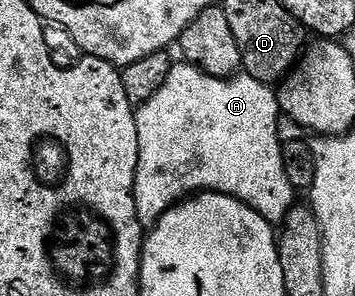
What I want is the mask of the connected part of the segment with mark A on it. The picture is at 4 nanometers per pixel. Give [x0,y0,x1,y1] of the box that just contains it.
[134,61,296,228]

